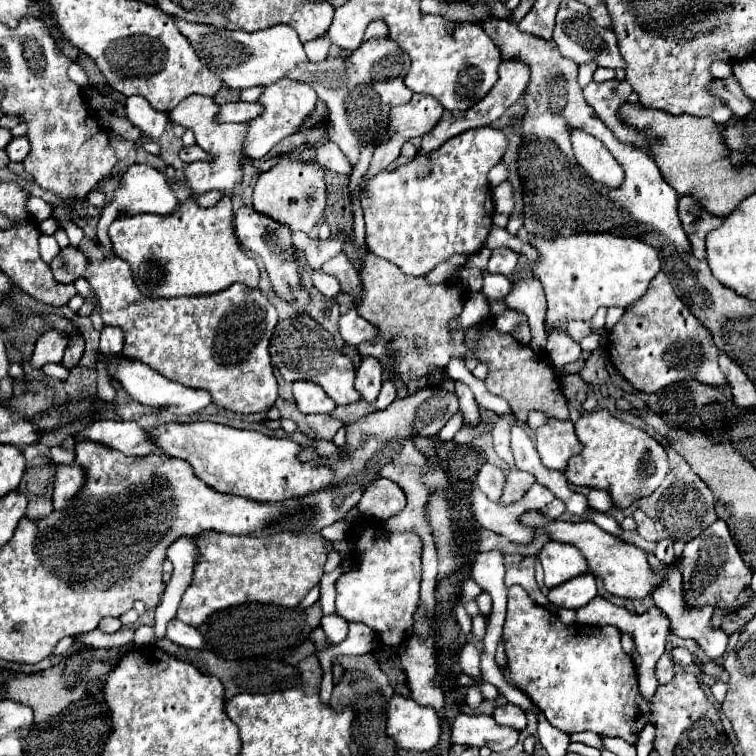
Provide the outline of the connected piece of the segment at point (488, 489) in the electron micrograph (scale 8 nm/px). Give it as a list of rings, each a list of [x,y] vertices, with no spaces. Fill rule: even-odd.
[[[483,464],[483,468],[479,470],[475,484],[485,492],[487,498],[491,498],[493,502],[499,500],[501,492],[503,492],[503,484],[505,484],[505,476],[497,466],[491,464]]]

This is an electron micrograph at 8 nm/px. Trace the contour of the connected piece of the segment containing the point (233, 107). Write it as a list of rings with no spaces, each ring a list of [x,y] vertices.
[[[235,102],[235,104],[223,104],[217,112],[217,122],[247,122],[249,118],[255,118],[263,112],[263,106],[257,102]]]

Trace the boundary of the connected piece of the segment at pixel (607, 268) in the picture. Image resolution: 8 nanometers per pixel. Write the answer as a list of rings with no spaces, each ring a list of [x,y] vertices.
[[[519,230],[521,240],[531,242],[539,254],[541,262],[531,264],[523,254],[519,254],[519,266],[527,266],[541,280],[547,294],[547,318],[549,330],[565,328],[569,320],[591,320],[591,316],[601,306],[627,308],[647,292],[647,286],[661,270],[659,254],[649,244],[637,238],[619,238],[613,234],[573,234],[555,236],[551,240],[537,238]]]

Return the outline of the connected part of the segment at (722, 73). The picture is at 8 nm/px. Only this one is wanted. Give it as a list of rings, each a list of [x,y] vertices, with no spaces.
[[[723,61],[714,62],[711,66],[710,71],[712,75],[716,78],[727,78],[733,75],[731,65]]]

